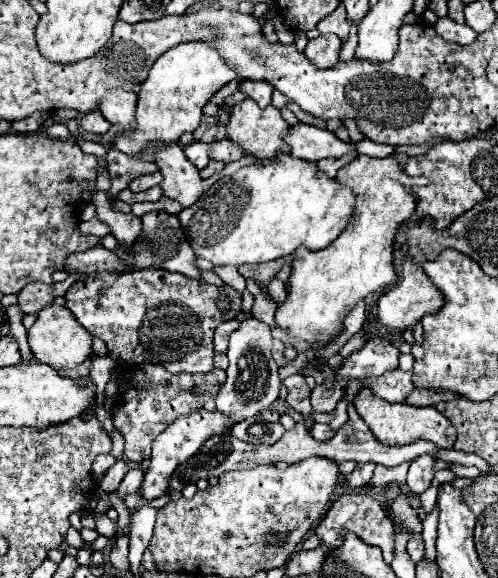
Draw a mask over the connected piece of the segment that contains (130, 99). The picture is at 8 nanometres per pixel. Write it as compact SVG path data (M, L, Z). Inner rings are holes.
M108 92L100 102L100 112L116 128L128 130L134 124L136 100L136 92Z

